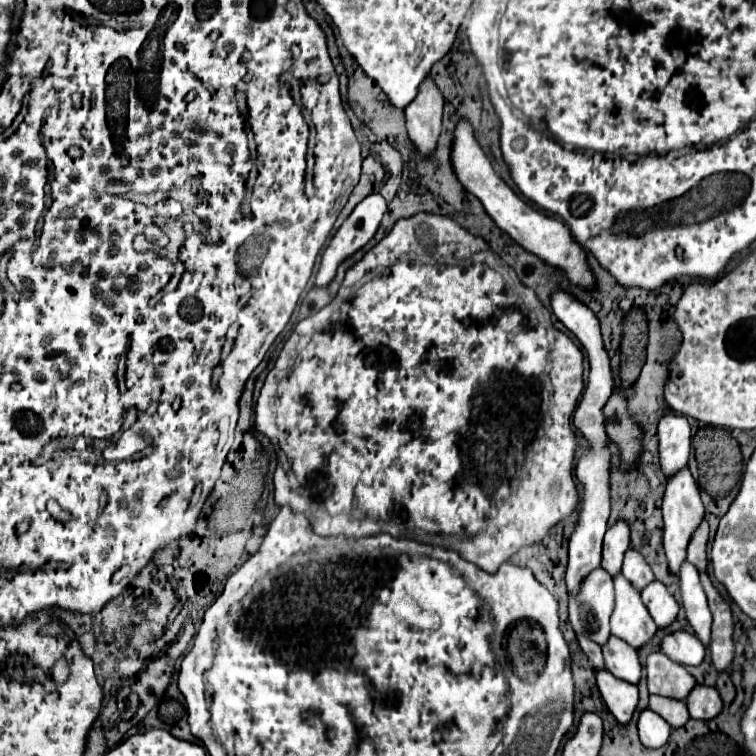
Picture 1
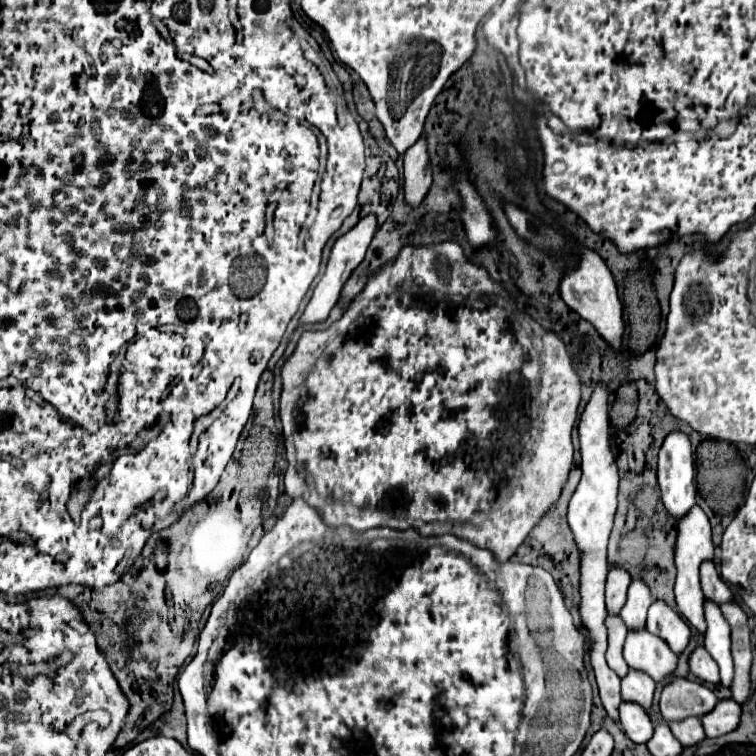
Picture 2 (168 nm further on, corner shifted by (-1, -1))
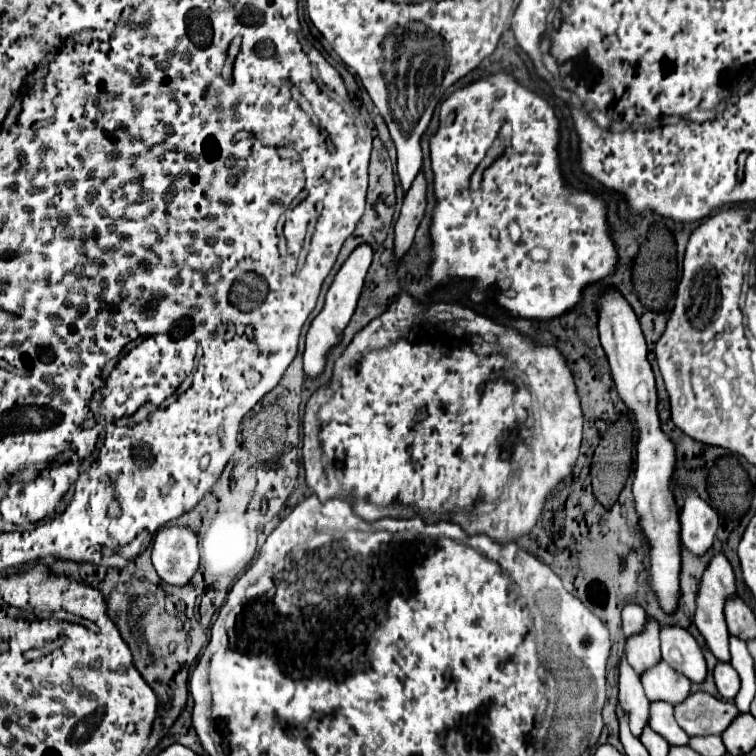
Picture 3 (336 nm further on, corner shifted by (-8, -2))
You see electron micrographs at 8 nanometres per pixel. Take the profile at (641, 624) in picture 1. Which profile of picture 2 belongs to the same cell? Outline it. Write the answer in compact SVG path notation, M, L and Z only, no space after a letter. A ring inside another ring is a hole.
M629 629L623 645L623 657L629 667L649 673L655 681L665 681L677 665L677 655L661 641L653 637L649 629Z

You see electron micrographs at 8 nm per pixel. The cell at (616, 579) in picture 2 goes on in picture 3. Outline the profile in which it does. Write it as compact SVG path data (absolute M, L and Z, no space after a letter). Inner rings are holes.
M628 604L622 610L622 628L626 638L630 638L632 634L640 634L640 630L644 630L644 622L646 622L646 612L642 606L638 604Z

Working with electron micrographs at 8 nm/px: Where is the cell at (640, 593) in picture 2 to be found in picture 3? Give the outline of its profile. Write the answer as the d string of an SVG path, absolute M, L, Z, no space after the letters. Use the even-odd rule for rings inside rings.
M648 618L644 632L628 638L628 642L626 642L626 660L636 670L638 676L646 668L656 666L656 662L662 660L658 628L660 628L660 624L652 618Z

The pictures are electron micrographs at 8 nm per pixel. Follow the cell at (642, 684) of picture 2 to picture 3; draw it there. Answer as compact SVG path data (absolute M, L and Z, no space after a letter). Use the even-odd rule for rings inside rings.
M652 702L650 704L650 728L660 734L670 746L686 746L688 734L676 724L674 708L668 702Z

